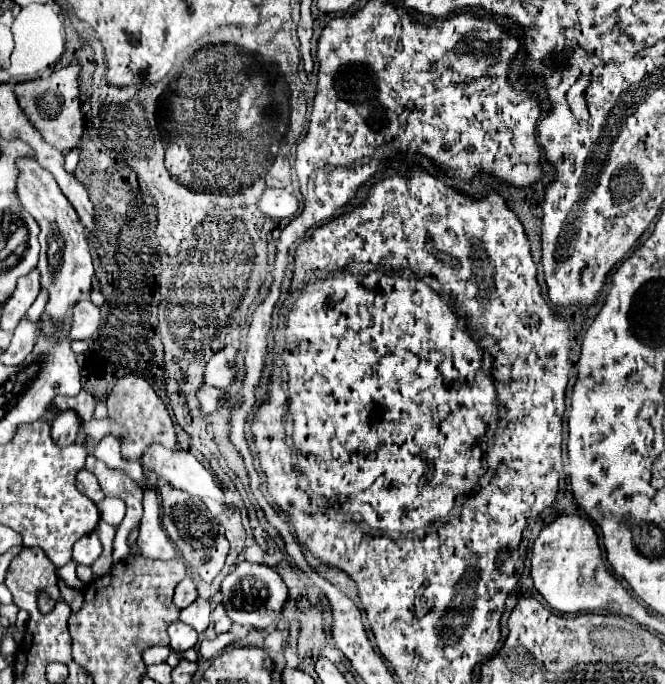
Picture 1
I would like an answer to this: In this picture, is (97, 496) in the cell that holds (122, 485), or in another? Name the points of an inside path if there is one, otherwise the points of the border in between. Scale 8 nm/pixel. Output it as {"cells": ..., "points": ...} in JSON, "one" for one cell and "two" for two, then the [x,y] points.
{"cells":"two","points":[[84,468],[95,474],[106,498]]}

